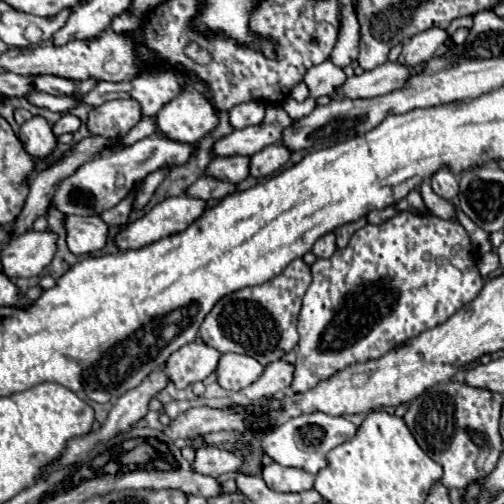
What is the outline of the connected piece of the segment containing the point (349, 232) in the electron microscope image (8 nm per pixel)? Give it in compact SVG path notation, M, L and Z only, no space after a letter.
M358 219L356 223L348 223L348 225L344 225L344 227L338 227L338 229L334 231L334 235L336 235L336 247L338 247L338 249L344 249L344 247L348 245L350 237L352 237L360 227L364 227L364 225L366 225L366 219Z

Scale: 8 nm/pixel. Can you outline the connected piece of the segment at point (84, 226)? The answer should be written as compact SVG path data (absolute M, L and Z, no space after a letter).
M68 215L64 217L64 229L66 229L68 249L74 255L94 253L106 245L108 225L98 215L92 217Z

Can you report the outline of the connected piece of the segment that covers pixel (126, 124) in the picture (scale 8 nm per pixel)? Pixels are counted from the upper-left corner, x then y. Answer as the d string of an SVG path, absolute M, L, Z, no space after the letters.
M118 99L94 107L88 115L86 127L92 135L116 139L126 135L140 121L140 117L140 105L134 99Z

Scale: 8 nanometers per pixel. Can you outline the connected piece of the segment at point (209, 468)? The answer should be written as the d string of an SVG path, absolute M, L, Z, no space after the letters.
M198 447L192 469L198 473L204 473L204 475L220 477L224 473L238 471L240 463L242 463L242 459L238 459L230 451L222 451L216 447Z

